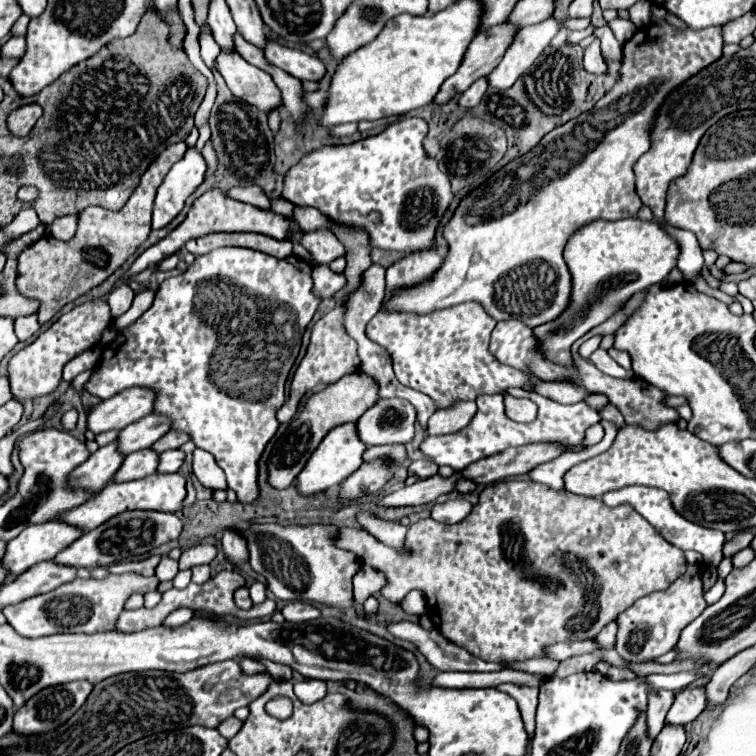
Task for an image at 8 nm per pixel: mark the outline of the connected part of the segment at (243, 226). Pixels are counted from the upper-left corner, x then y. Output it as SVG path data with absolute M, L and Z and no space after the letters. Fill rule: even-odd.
M210 188L200 198L194 200L194 204L190 206L190 212L188 212L186 220L176 230L172 230L164 240L160 240L158 244L154 244L146 252L142 252L136 258L136 262L128 268L128 272L124 272L122 278L118 278L118 282L124 282L124 280L136 276L138 272L142 272L144 268L162 262L164 258L172 256L174 252L180 252L188 240L200 238L200 236L212 234L212 232L256 232L256 234L272 236L274 240L286 240L288 220L284 216L274 214L272 210L260 210L256 206L250 206L250 204L244 204L244 202L238 202L238 200L232 200L220 188Z

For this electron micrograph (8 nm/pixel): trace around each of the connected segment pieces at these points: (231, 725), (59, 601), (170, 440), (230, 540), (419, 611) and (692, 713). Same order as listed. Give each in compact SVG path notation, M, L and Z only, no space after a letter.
M230 716L226 722L222 722L222 724L218 726L218 732L222 732L222 736L224 736L226 740L230 740L230 738L234 738L234 736L238 734L240 726L242 726L242 722L240 722L238 718Z
M122 574L122 576L108 576L104 580L82 580L76 578L60 588L32 596L22 600L20 604L6 606L2 614L6 622L24 638L40 638L48 634L62 634L62 632L84 632L94 634L102 630L114 630L114 622L118 614L124 610L124 602L132 592L150 592L156 590L158 578L156 576L140 576L140 574Z
M170 430L168 434L164 434L152 448L156 452L166 452L170 448L180 448L184 442L188 442L190 436L186 432L176 432L176 430Z
M228 528L222 534L222 552L230 562L244 562L248 560L248 548L244 544L244 536L238 534L238 530Z
M412 590L412 592L400 602L400 606L404 608L404 612L414 614L414 616L426 614L426 600L424 600L424 594L422 594L420 590Z
M684 688L676 694L672 708L666 714L668 724L688 724L698 718L698 714L706 708L706 688Z

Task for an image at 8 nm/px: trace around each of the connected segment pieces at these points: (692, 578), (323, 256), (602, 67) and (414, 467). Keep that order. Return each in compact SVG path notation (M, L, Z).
M688 564L684 576L680 576L676 582L672 582L666 590L662 592L652 592L640 600L636 600L628 610L616 618L618 624L618 634L616 634L616 652L624 660L630 662L648 662L656 656L662 656L664 652L670 652L678 638L680 632L700 616L700 612L706 608L704 602L704 588L702 588L702 574L706 566L700 564Z
M328 228L306 232L304 238L302 238L302 246L310 252L314 266L328 264L330 260L334 260L338 256L344 256L342 242Z
M594 40L586 50L584 50L584 70L590 74L608 74L606 62L600 52L600 42Z
M422 458L422 460L416 460L410 464L410 472L414 472L420 478L428 478L428 476L434 476L438 472L438 466L432 460Z

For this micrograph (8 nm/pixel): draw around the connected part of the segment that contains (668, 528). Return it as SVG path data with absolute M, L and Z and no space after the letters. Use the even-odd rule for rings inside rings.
M628 486L616 491L606 493L604 496L604 502L608 506L618 506L618 504L630 504L638 514L642 514L656 530L658 534L668 540L670 544L678 546L680 550L694 550L694 552L700 552L704 562L708 566L718 566L720 560L722 560L722 544L724 544L724 534L722 532L716 532L716 530L710 530L710 528L704 528L704 526L698 526L698 524L692 524L688 522L686 518L682 518L670 504L668 500L668 494L664 490L658 490L658 488L648 488L648 486Z

